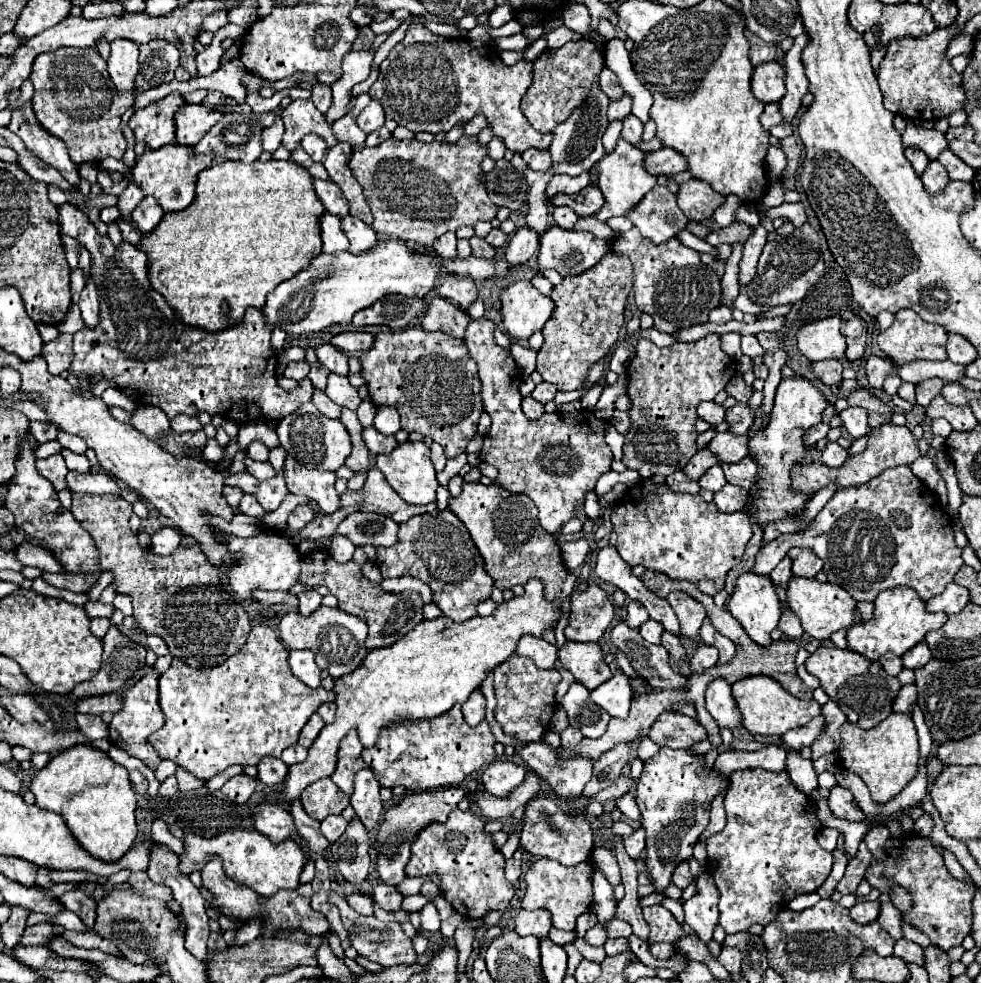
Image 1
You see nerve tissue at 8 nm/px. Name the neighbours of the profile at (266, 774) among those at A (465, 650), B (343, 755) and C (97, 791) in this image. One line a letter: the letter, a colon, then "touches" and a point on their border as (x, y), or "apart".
A: touches (284, 781)
B: apart
C: apart

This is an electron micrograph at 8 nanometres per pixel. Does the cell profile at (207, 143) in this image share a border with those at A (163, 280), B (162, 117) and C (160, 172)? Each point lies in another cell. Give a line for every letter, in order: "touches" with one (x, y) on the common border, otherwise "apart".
A: touches (241, 161)
B: apart
C: touches (203, 153)

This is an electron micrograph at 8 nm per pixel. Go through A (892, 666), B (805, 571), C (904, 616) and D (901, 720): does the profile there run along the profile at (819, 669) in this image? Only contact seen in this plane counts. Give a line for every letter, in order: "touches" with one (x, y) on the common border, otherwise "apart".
A: touches (884, 670)
B: apart
C: touches (862, 655)
D: touches (871, 727)

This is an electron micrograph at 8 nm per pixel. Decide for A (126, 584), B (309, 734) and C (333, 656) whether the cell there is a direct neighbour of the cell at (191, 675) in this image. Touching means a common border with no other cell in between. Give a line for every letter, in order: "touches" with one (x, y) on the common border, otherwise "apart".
A: touches (215, 665)
B: touches (304, 725)
C: touches (281, 640)

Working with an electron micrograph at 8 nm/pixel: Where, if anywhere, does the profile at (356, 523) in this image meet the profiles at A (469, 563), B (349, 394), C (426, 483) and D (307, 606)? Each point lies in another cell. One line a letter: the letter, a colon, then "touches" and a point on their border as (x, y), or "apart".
A: touches (393, 543)
B: apart
C: apart
D: apart

